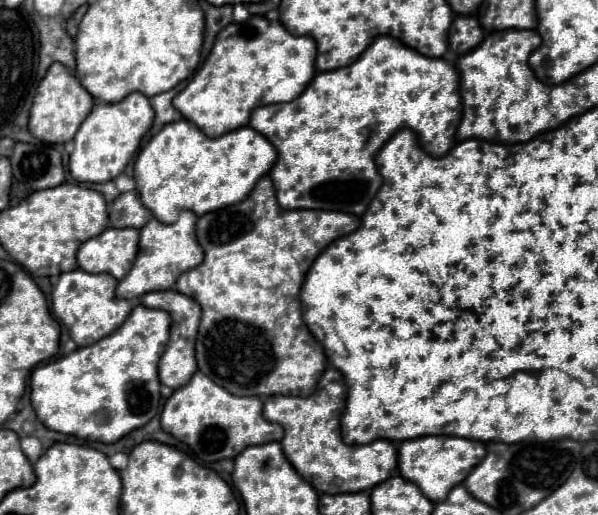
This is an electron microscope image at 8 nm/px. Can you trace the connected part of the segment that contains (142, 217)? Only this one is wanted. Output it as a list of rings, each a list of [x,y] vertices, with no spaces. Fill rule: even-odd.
[[[129,191],[129,193],[121,193],[113,201],[113,205],[109,209],[109,219],[111,219],[113,227],[141,229],[151,219],[151,211],[147,207],[143,207],[143,203],[135,191]]]

